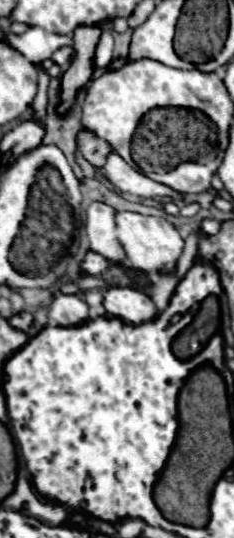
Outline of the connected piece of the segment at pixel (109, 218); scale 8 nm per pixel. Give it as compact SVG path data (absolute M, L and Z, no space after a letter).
M93 202L87 208L87 236L93 252L109 258L109 262L125 262L125 250L117 238L115 228L115 210L111 206Z

